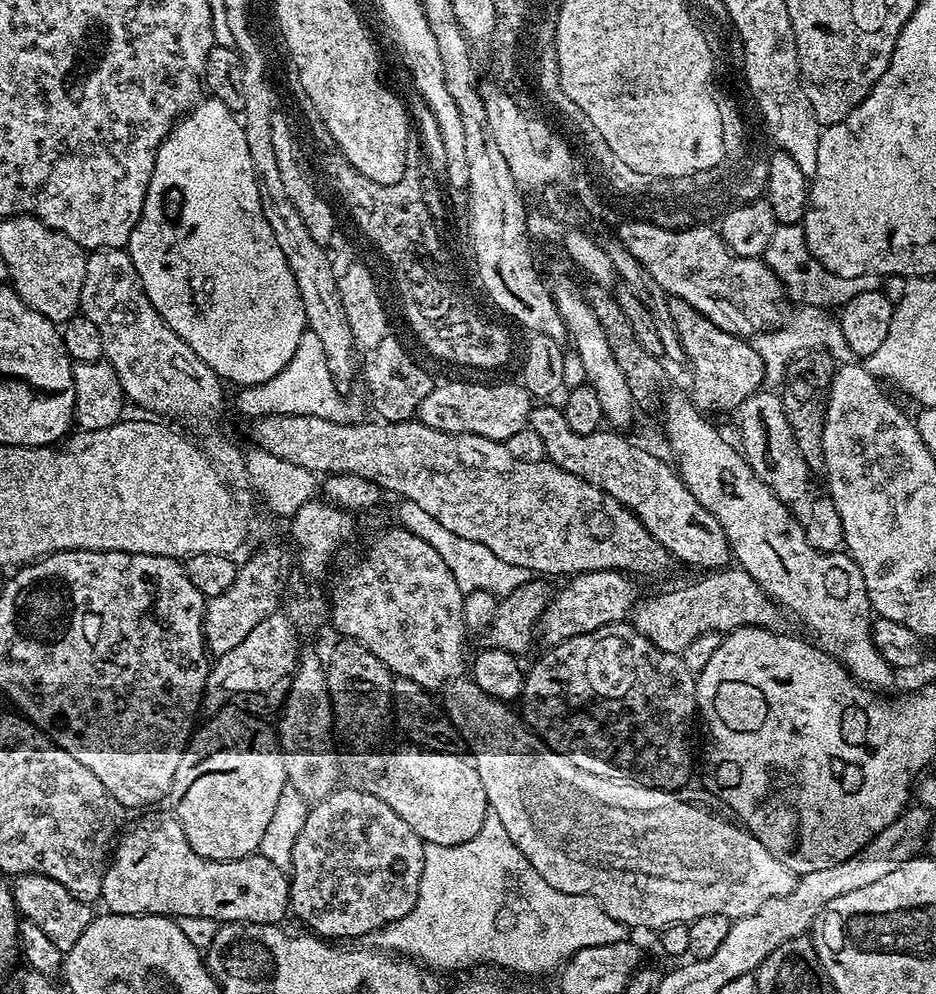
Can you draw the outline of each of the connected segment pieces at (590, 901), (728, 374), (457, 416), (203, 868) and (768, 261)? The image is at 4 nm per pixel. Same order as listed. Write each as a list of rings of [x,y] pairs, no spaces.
[[[489,810],[482,822],[482,830],[478,830],[470,842],[462,842],[458,846],[424,845],[422,878],[414,908],[410,914],[363,936],[362,944],[368,950],[411,958],[429,969],[468,968],[484,959],[504,968],[513,968],[516,972],[555,973],[578,950],[613,944],[625,939],[625,936],[625,924],[610,918],[593,896],[554,890],[554,886],[550,886],[550,882],[546,882],[546,878],[542,878],[530,862],[526,862],[522,850],[510,842],[510,834],[502,830],[502,822],[498,822]]]
[[[673,296],[669,299],[668,305],[670,306],[670,318],[674,318],[676,333],[684,351],[684,360],[696,371],[692,376],[690,395],[693,404],[701,412],[712,414],[711,412],[728,412],[731,408],[732,411],[739,409],[740,403],[746,398],[750,398],[750,394],[761,391],[762,385],[765,383],[763,360],[759,357],[752,342],[745,337],[736,336],[733,332],[727,332],[714,326],[714,322],[710,322],[710,318],[706,318],[701,312],[694,310],[694,306],[690,306],[690,302],[684,302],[682,298]]]
[[[468,380],[437,383],[422,398],[418,419],[434,430],[459,434],[469,432],[482,438],[505,442],[512,434],[528,427],[528,416],[534,407],[534,397],[522,383],[471,384]]]
[[[148,810],[143,813],[144,816],[132,829],[125,831],[119,837],[118,843],[115,845],[114,851],[110,857],[108,869],[104,871],[102,878],[102,894],[100,900],[105,904],[107,911],[113,916],[166,916],[169,918],[179,918],[181,916],[201,916],[202,918],[210,918],[220,924],[274,924],[279,925],[280,919],[290,912],[290,880],[282,870],[278,870],[278,866],[274,866],[274,862],[270,862],[265,856],[253,854],[251,856],[243,856],[237,860],[203,860],[199,854],[192,849],[190,842],[186,842],[186,834],[182,834],[182,826],[172,815],[171,811],[156,812],[160,810]]]
[[[800,224],[777,225],[763,252],[762,259],[771,272],[779,278],[785,291],[797,305],[830,308],[834,307],[832,305],[834,304],[840,308],[856,298],[858,294],[878,292],[884,287],[884,276],[874,271],[858,276],[840,276],[827,270],[826,266],[822,266],[809,250],[805,241],[804,227]]]

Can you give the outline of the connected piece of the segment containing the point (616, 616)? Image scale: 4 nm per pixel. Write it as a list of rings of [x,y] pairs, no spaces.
[[[610,570],[576,573],[557,596],[555,593],[549,599],[548,610],[542,614],[538,632],[539,635],[544,635],[545,645],[555,646],[578,634],[593,632],[607,624],[627,621],[638,603],[635,582],[637,583],[635,579],[629,578],[623,572]]]

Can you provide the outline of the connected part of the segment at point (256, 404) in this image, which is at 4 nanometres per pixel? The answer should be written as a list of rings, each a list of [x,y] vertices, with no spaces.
[[[307,328],[298,340],[294,357],[282,371],[264,383],[245,385],[237,392],[239,394],[236,398],[236,408],[242,415],[250,418],[249,420],[290,414],[320,417],[339,424],[359,423],[363,419],[361,408],[341,393],[341,387],[333,378],[318,334]]]

